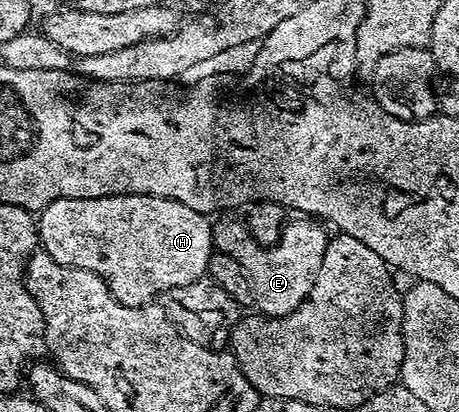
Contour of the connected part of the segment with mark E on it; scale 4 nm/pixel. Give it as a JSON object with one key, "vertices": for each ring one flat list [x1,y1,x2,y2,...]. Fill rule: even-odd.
{"vertices":[[232,215,225,217,228,217,225,221,217,220,213,224,212,243,215,252,230,255,230,259,242,267,251,304,256,304,265,317,285,317,293,313,308,298,310,287,314,287,318,267,322,267,322,255,326,255,329,230,312,219,289,220,276,243,262,246,251,237,243,220,235,221]]}

